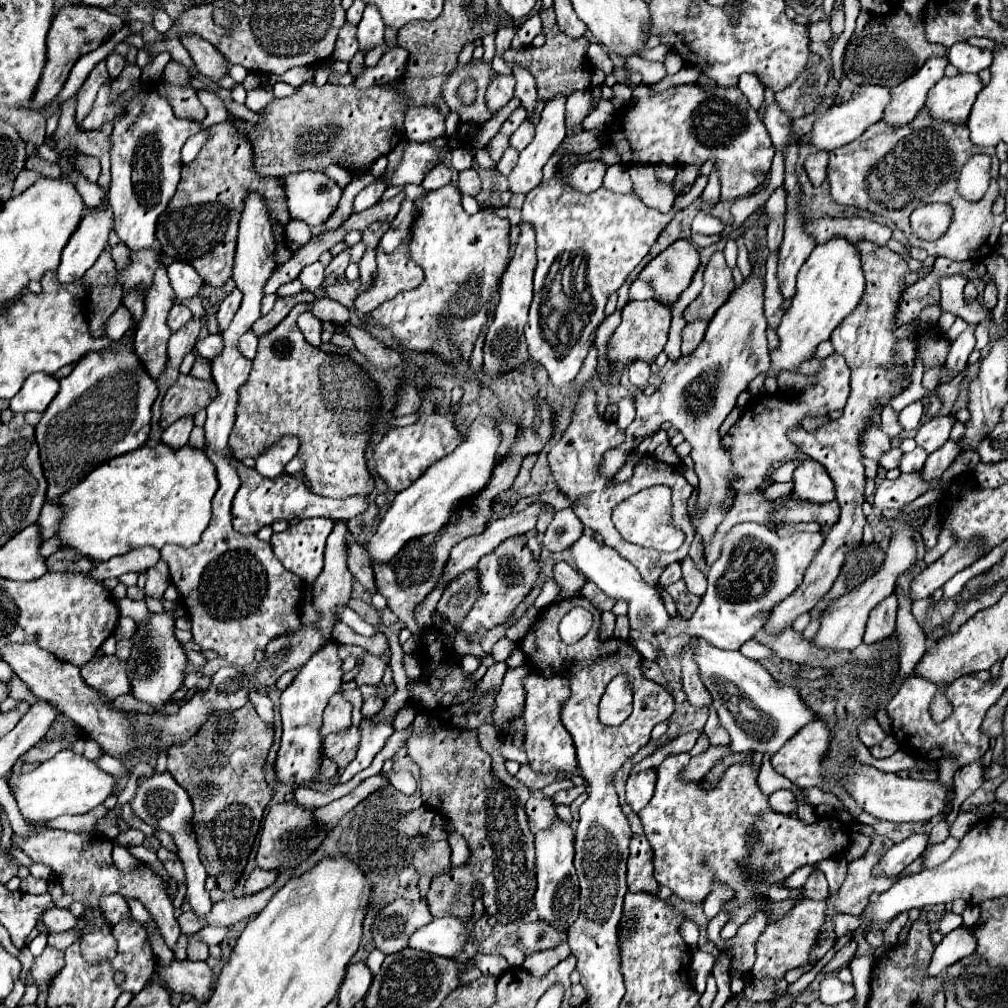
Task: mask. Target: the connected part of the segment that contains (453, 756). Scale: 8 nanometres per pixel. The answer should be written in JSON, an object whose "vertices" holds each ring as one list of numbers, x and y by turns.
{"vertices":[[419,712,412,723,412,736,407,741,408,755,412,761,420,767,420,791,422,791,422,803,426,807,432,807,438,815,448,819,450,833,458,833,466,839,470,849,468,863,460,865,458,869,452,869,448,875,440,875,432,879,432,885,426,893,426,903,430,907,430,913,434,917,470,917,472,903,474,903,474,887,482,887,482,901,486,907,486,913,496,917,500,925,514,923,522,919,526,913,534,909,532,897,536,893,536,869,534,869,534,833,528,827,528,817,524,807,518,801,516,791,510,787,504,787,492,771,490,771,490,755,482,751,478,745,477,731,456,731,451,727,440,727,434,731,428,731,429,718,423,712]]}

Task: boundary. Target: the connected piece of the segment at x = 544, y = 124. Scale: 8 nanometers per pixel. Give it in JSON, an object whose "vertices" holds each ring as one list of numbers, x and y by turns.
{"vertices":[[552,97,544,107,540,123,536,125,536,137,524,151,520,151,520,159,508,177,512,193,528,193,540,185,542,167,566,137,564,103,566,97]]}

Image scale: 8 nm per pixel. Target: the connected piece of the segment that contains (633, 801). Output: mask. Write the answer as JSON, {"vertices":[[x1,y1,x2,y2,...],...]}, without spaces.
{"vertices":[[646,769,636,775,631,775,626,783,626,799,634,813,640,813,652,799,652,793,656,789,656,769]]}

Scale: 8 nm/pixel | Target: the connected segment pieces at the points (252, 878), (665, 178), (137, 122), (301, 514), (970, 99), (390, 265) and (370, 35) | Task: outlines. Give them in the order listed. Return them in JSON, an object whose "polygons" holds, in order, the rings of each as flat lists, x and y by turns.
{"polygons":[[[254,869,254,871,248,875,248,879,244,881,244,891,246,891,248,895,258,893,258,891,266,889,268,885,272,885,272,883,274,883,274,879,276,879,276,871]],[[656,165,656,177,662,183,672,183,672,179,676,177,676,169,670,165]],[[106,81,94,101,92,111,80,123,80,129,96,131,104,123,112,123,110,133,110,171,112,183,108,191,108,203,114,209,114,229,120,241,132,249,146,249,154,243,156,219,172,199,180,181,180,149,186,139,202,129,200,121,178,119,172,105,158,89,142,89,132,99,124,99,122,93,112,97,112,81]],[[236,461,236,471,242,481,234,501,232,501,232,525,240,533,256,533,262,525,272,525,278,519,306,519,306,517,328,517,338,521,350,521,356,515,364,513,368,507,368,495,352,495,348,499,324,499,314,495,302,481,302,477,292,477,282,473,276,479,266,479,256,469,246,467,242,461]],[[958,73,956,77,942,77,928,93,926,109,936,119,962,123,968,119,976,95,984,89,984,83,974,73]],[[400,245,400,249,390,255,376,251,376,263,378,271,372,279,370,289,362,291,356,297,356,311,362,315,368,315,372,309,402,291,412,291,420,287,420,283,424,281,424,271,408,257,406,245]],[[366,5,362,21,358,23,358,43,360,51,368,51,376,45,382,45,384,39,384,21,380,21,380,11,372,9,372,5]]]}

